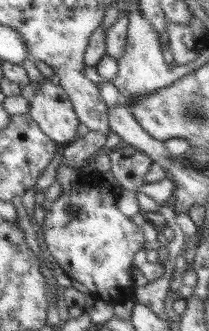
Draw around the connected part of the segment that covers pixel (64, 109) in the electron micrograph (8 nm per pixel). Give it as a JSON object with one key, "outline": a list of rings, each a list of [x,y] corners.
{"outline":[[[33,56],[23,65],[28,68],[31,81],[40,83],[35,98],[30,102],[29,113],[52,139],[62,147],[68,146],[80,137],[78,129],[81,123],[71,95],[60,83],[54,85],[42,74]]]}

